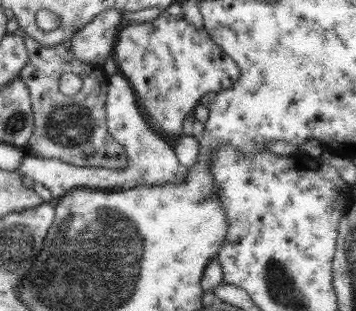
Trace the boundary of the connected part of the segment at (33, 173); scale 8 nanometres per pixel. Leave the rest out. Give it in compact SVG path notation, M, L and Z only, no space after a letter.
M121 74L108 77L105 101L108 133L126 150L127 166L119 170L81 167L64 163L54 158L43 158L26 154L17 171L21 178L28 176L33 182L43 184L53 197L66 195L75 189L99 189L125 191L139 186L160 184L183 184L185 173L174 151L173 139L156 130L143 112L135 91Z

